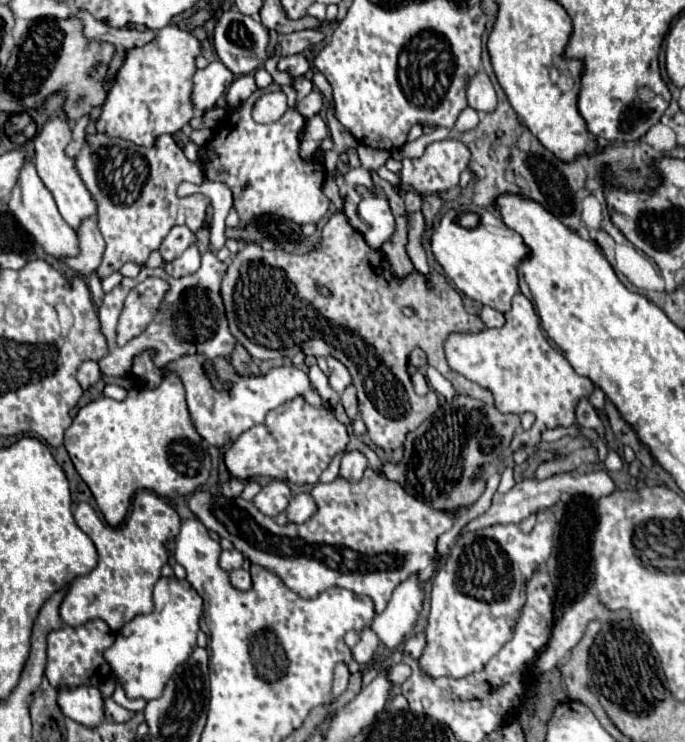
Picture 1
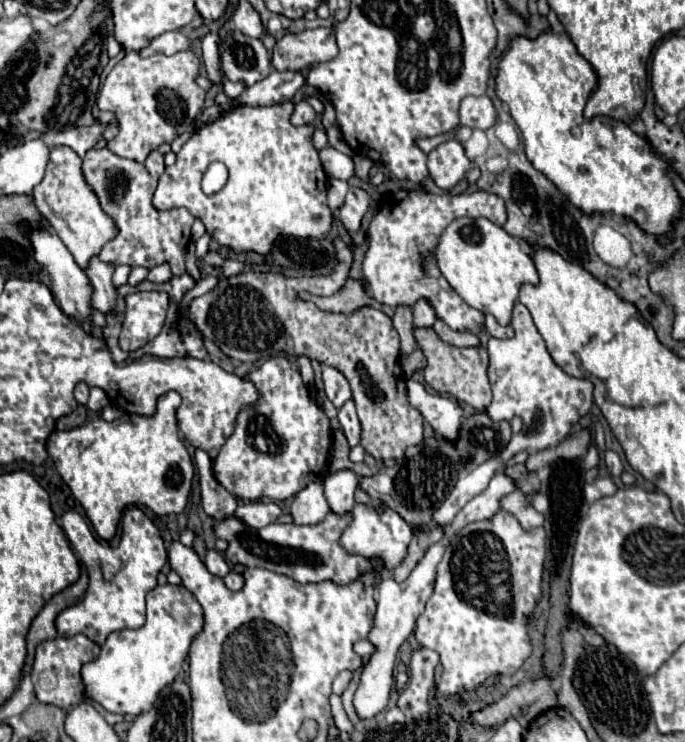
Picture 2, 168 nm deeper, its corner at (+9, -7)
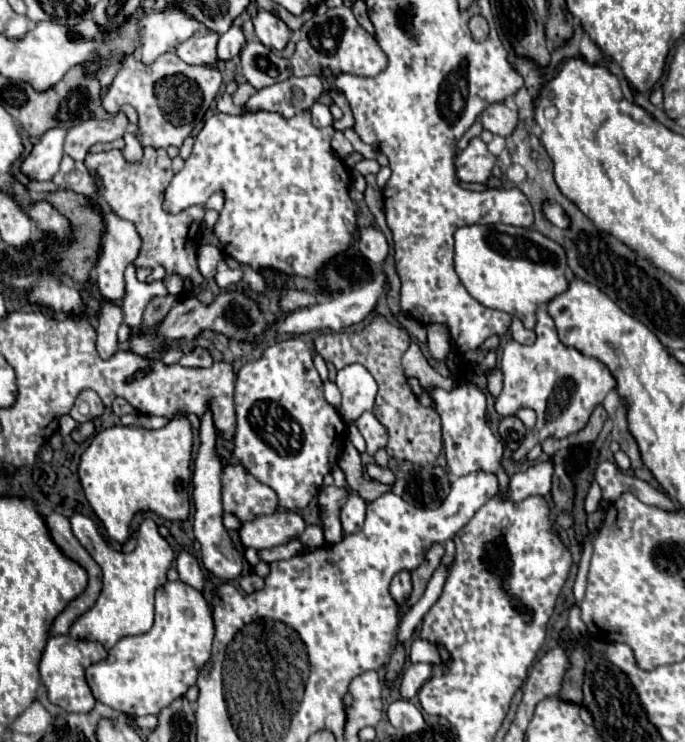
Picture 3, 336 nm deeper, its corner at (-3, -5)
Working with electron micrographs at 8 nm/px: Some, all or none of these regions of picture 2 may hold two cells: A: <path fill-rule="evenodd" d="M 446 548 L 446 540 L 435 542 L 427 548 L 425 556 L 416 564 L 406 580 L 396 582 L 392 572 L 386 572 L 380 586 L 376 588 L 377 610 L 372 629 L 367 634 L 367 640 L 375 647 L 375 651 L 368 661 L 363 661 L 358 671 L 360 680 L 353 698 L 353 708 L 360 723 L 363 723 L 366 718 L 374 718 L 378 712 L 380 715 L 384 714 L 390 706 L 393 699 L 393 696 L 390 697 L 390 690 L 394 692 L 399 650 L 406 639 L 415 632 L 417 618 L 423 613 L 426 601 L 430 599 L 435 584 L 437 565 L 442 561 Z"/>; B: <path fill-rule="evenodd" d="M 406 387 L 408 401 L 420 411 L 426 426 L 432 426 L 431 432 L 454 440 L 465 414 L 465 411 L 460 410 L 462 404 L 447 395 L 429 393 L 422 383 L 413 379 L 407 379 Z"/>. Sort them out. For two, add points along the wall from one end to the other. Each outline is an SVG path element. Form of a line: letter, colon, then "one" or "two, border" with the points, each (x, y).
A: one
B: one

